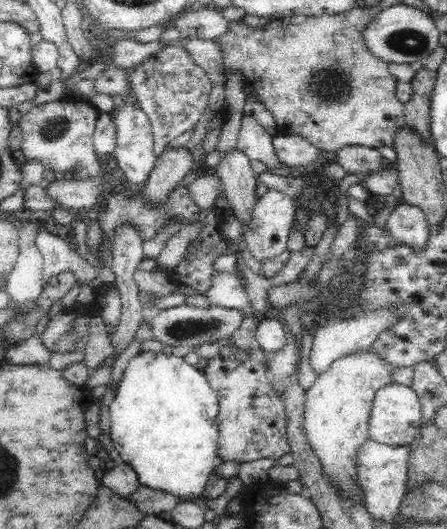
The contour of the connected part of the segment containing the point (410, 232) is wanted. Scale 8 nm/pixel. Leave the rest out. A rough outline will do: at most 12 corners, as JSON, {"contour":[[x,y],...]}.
{"contour":[[400,201],[389,215],[390,236],[423,247],[425,212]]}

